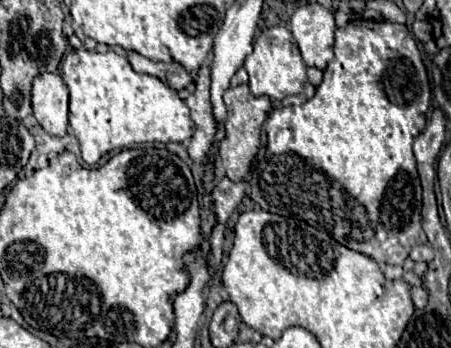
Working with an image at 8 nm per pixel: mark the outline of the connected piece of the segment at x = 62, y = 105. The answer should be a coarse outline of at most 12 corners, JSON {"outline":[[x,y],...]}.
{"outline":[[61,74],[33,80],[31,106],[53,136],[67,134],[69,90]]}

